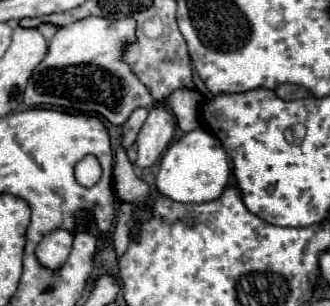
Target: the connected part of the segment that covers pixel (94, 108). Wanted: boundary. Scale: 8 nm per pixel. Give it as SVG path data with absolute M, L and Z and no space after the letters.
M86 17L60 27L48 41L46 59L42 59L28 79L24 103L28 107L58 105L70 113L96 113L116 125L122 125L134 109L154 105L148 89L122 61L122 47L124 43L134 41L134 31L136 23L130 17L118 21Z

